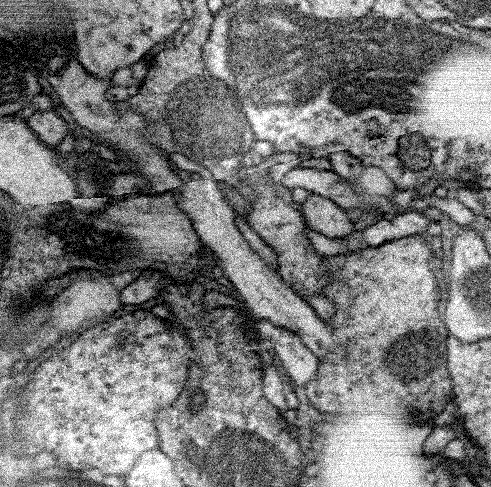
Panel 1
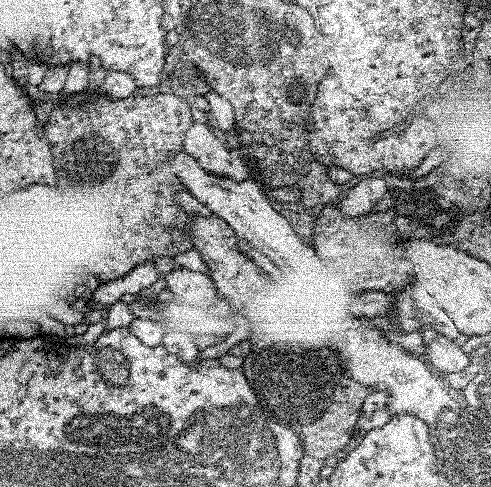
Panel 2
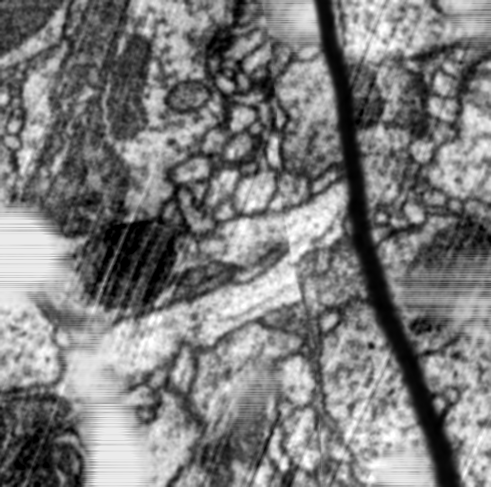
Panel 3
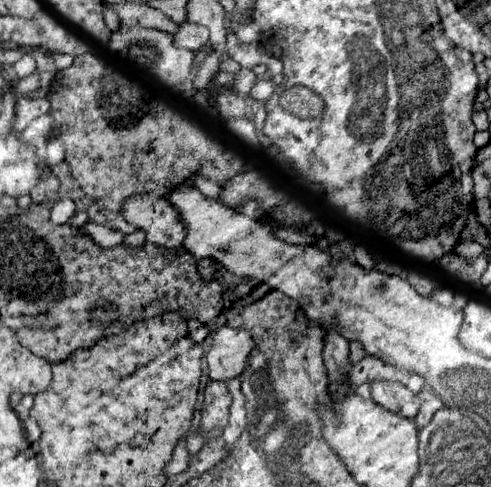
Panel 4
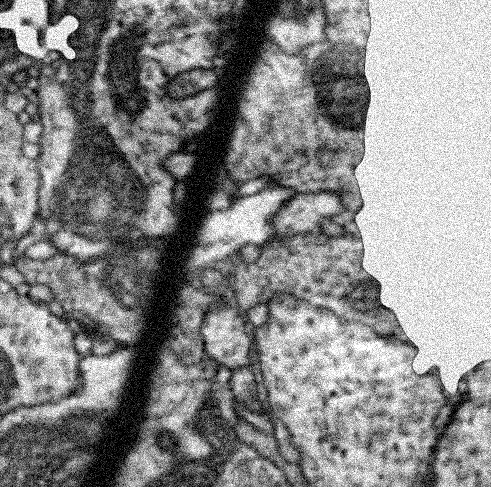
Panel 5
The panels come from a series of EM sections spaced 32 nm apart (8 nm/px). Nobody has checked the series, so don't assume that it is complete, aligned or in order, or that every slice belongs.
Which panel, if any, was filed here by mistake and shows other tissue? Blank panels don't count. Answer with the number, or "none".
none

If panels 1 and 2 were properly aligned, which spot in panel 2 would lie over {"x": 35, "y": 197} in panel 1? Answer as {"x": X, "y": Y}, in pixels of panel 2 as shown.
{"x": 438, "y": 254}

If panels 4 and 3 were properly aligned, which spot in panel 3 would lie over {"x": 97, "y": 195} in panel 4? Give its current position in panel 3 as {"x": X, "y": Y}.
{"x": 378, "y": 199}

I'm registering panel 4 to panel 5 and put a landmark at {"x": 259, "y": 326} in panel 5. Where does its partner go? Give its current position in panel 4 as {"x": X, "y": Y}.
{"x": 197, "y": 342}

